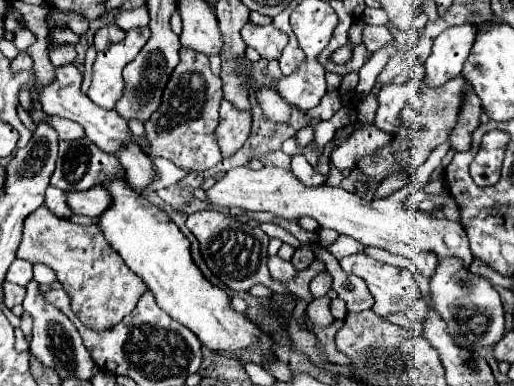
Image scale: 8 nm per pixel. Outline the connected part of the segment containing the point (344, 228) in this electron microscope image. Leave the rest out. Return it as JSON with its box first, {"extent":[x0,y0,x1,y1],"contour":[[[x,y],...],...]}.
{"extent":[205,166,473,278],"contour":[[[247,166],[229,170],[223,178],[219,178],[209,190],[205,190],[207,202],[217,208],[231,208],[239,206],[251,212],[265,210],[275,216],[283,218],[303,218],[311,216],[315,218],[321,228],[333,228],[339,234],[351,236],[357,242],[373,248],[387,250],[391,254],[399,254],[405,258],[411,258],[411,252],[433,252],[437,256],[437,262],[443,258],[457,258],[463,264],[463,270],[457,274],[457,278],[467,278],[467,268],[473,260],[473,254],[469,250],[469,240],[461,224],[451,222],[447,218],[435,218],[427,212],[411,212],[403,206],[405,200],[405,188],[393,192],[391,196],[383,200],[363,200],[357,194],[351,194],[343,188],[331,188],[331,186],[317,186],[307,188],[301,184],[293,172],[275,168],[275,166],[263,166],[261,170],[251,170]]]}

